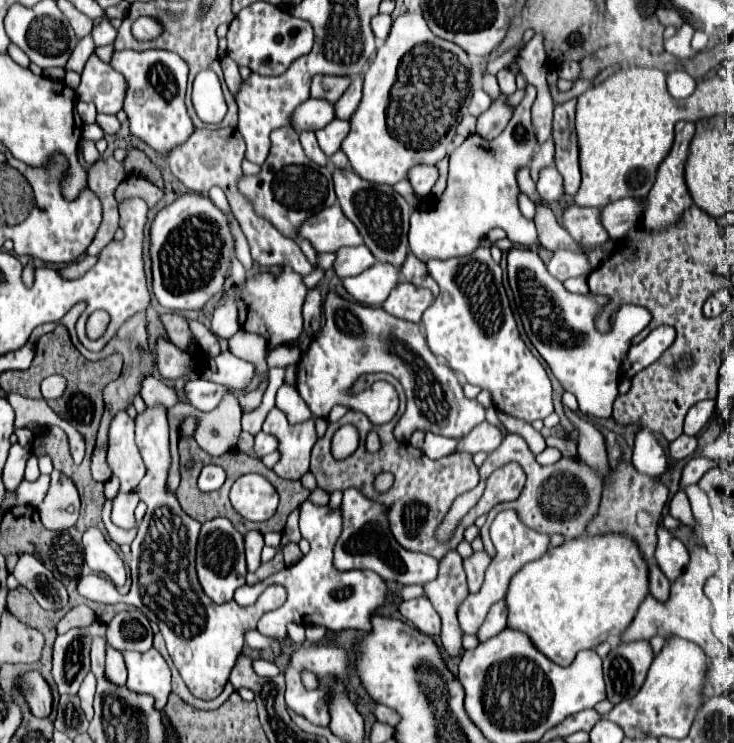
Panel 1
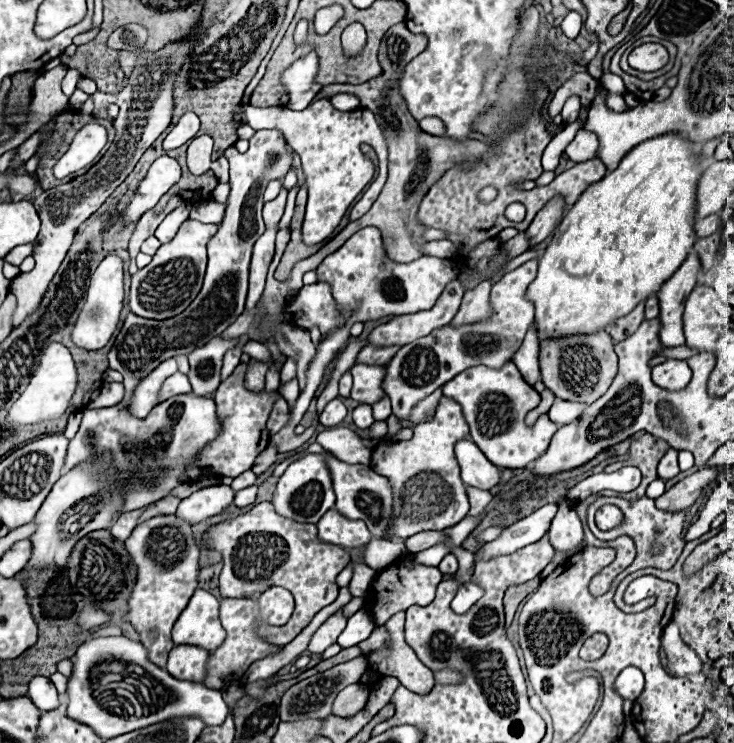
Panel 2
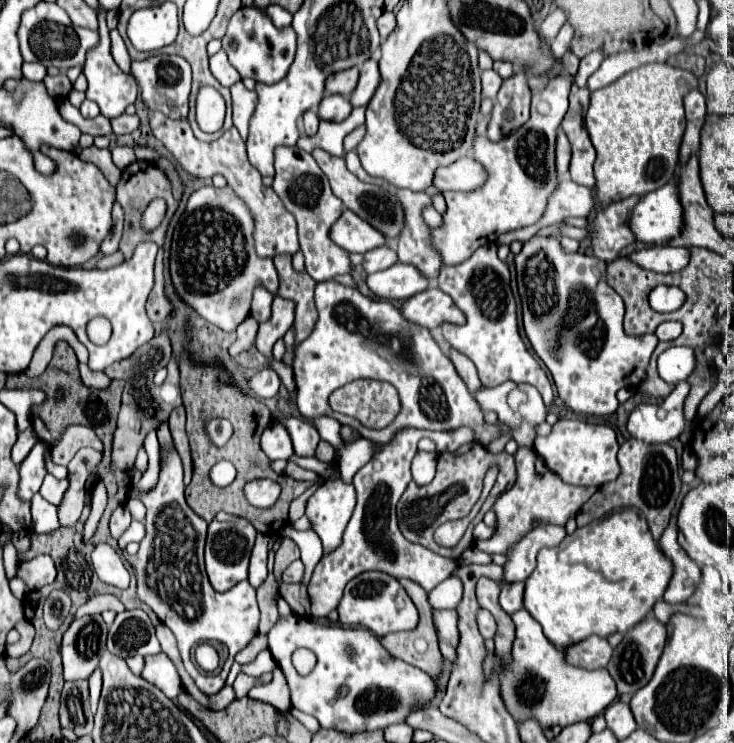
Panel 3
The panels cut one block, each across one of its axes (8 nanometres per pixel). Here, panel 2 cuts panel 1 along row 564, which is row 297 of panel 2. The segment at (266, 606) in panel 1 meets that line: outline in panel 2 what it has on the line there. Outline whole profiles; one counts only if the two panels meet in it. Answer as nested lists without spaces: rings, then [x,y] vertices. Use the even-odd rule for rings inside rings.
[[[186,220],[172,242],[162,244],[154,254],[152,262],[132,274],[130,288],[130,310],[136,316],[150,320],[168,320],[184,312],[190,302],[200,292],[204,272],[206,272],[206,246],[210,238],[218,232],[218,224],[202,224],[198,220]]]

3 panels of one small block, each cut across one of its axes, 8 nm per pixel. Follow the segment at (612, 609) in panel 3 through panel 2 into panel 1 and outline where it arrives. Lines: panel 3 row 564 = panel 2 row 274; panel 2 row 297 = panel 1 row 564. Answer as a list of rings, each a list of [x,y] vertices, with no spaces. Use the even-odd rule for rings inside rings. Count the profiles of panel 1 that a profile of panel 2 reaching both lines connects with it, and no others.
[[[618,532],[604,536],[578,536],[576,540],[550,548],[542,558],[526,564],[512,578],[506,594],[508,626],[526,632],[534,646],[552,662],[568,666],[580,650],[596,648],[610,636],[624,634],[648,594],[648,562],[630,536]]]

